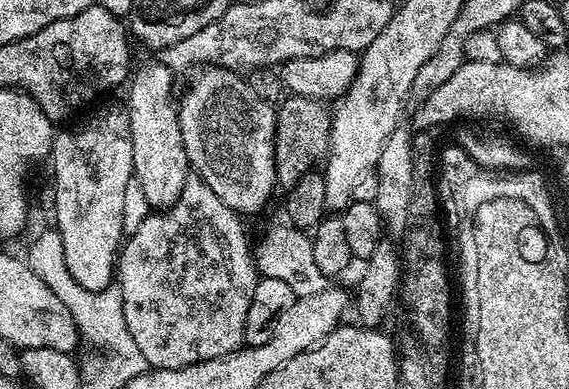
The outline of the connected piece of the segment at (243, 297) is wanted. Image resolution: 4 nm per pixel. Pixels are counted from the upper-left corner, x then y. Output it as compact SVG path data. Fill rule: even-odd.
M196 175L186 181L180 199L171 209L151 212L150 216L125 238L117 256L116 281L122 291L124 323L136 339L147 366L179 369L208 359L220 359L243 348L244 319L252 304L252 291L260 276L254 268L252 245L246 242L243 218Z

